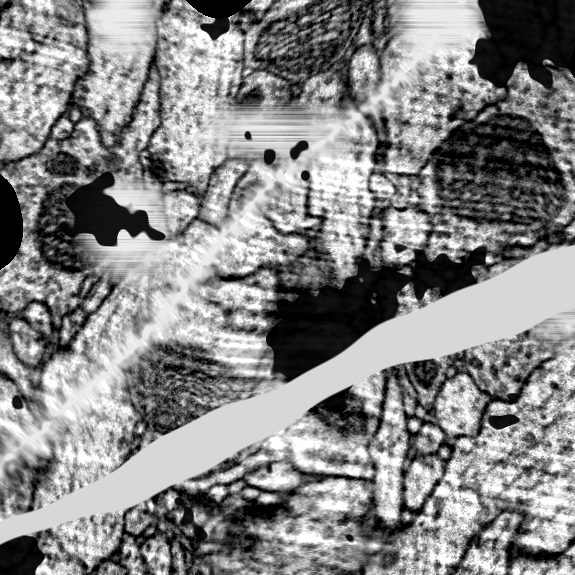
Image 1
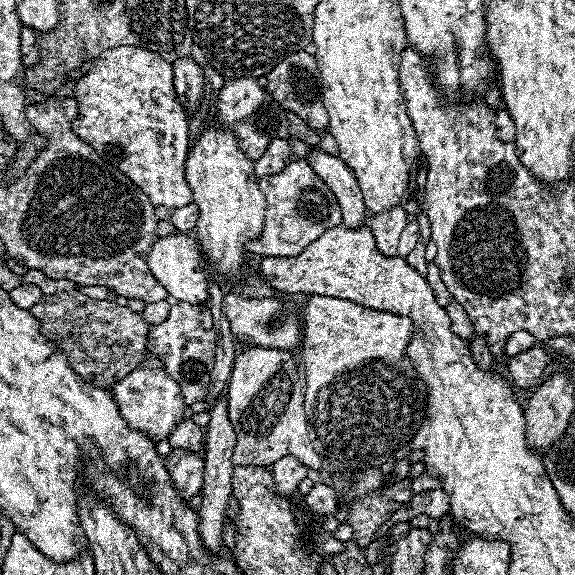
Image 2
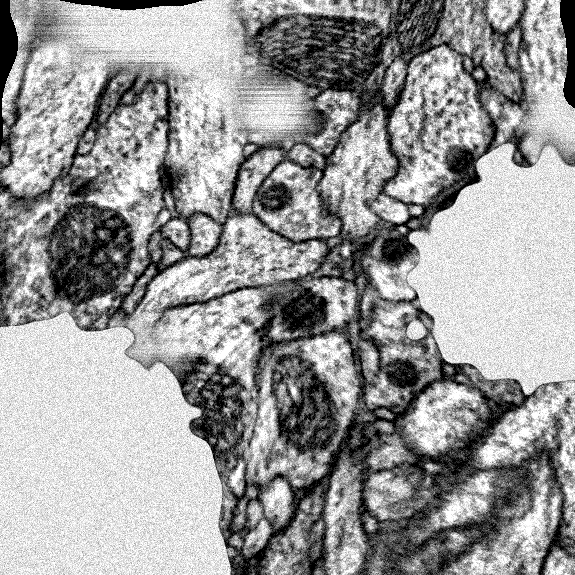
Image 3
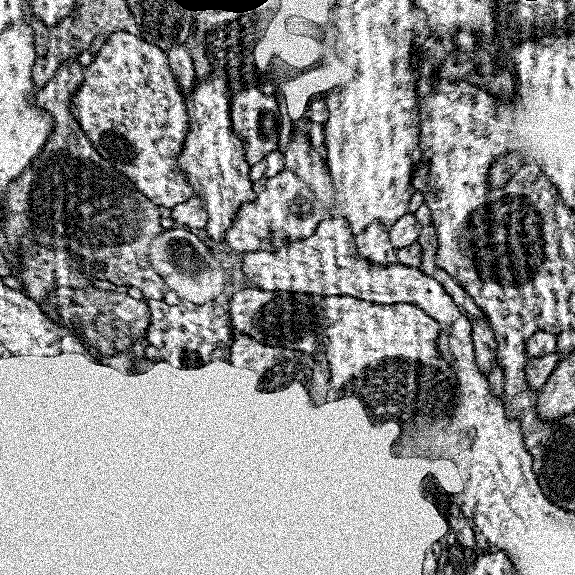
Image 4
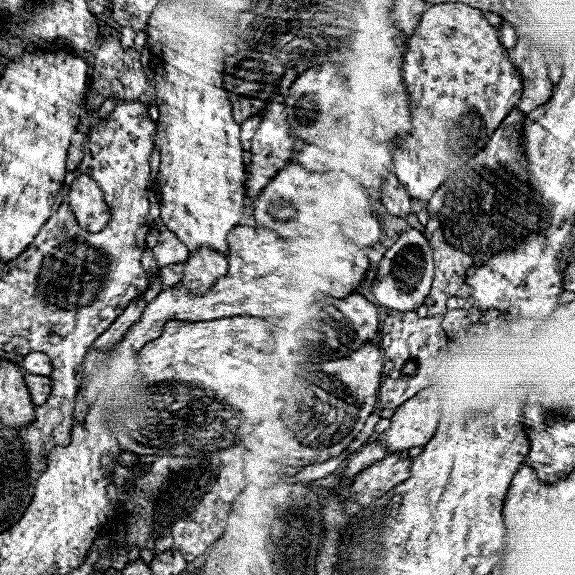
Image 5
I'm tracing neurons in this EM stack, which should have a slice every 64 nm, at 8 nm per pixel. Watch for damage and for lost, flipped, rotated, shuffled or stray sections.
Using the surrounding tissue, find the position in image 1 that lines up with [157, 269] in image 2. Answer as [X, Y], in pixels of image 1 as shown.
[423, 236]

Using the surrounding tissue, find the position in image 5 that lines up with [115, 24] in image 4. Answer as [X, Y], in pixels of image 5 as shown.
[478, 1]

